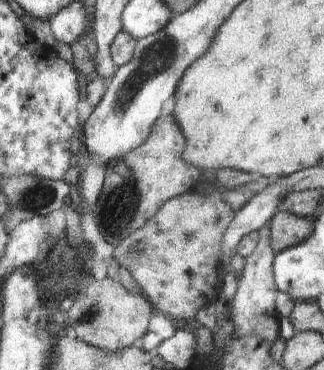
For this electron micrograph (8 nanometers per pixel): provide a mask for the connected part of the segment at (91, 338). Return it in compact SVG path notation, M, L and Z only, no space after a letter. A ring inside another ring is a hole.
M110 277L101 280L91 278L85 282L76 295L76 300L68 311L68 320L65 325L70 326L82 342L106 352L116 352L132 347L138 338L143 337L149 331L149 320L153 310L148 299L138 296L138 294L132 294L120 281L117 282Z

